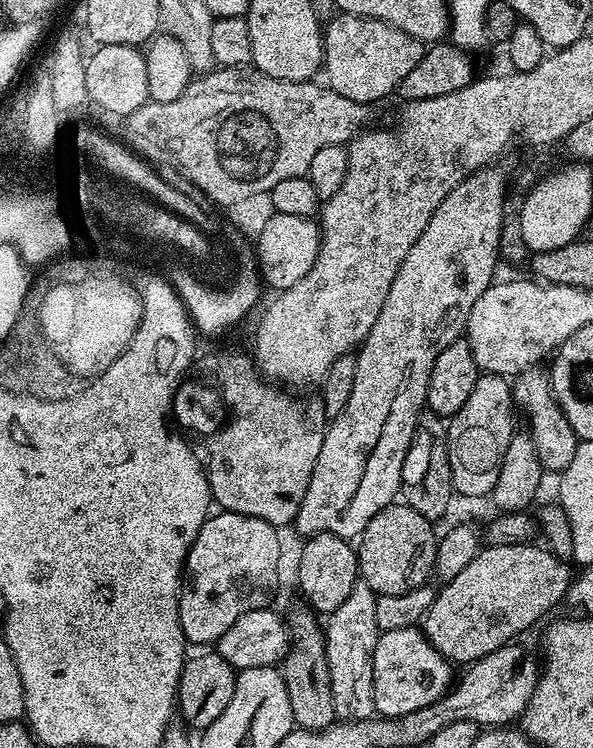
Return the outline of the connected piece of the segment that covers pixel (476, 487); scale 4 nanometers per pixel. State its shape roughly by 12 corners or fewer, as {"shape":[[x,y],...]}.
{"shape":[[477,375],[447,421],[457,493],[492,495],[514,431],[512,384]]}

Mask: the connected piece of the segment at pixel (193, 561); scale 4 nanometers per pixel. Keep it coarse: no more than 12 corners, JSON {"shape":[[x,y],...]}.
{"shape":[[209,515],[180,581],[189,645],[215,645],[280,580],[277,525]]}

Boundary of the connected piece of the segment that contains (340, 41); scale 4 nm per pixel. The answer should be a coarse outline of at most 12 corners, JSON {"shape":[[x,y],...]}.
{"shape":[[337,14],[322,72],[372,106],[417,66],[421,41],[386,22]]}

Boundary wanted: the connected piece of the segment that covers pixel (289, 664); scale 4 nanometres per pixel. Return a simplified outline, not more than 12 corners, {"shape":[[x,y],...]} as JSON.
{"shape":[[287,613],[282,662],[293,723],[320,732],[337,719],[324,628]]}

